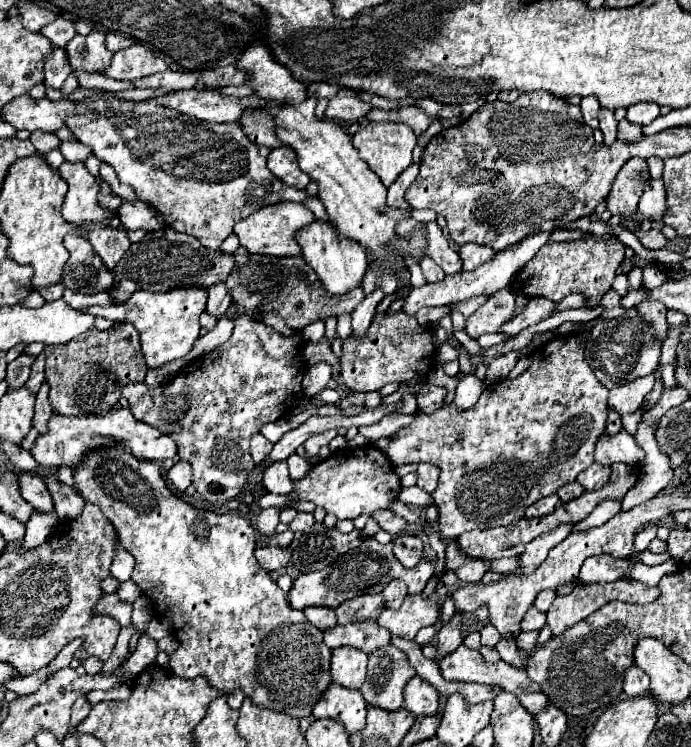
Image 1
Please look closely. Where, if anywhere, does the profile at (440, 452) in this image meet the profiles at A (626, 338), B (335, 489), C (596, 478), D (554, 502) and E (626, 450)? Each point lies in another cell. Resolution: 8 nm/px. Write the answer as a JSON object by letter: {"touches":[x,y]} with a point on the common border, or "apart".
{"A":{"touches":[589,364]},"B":{"touches":[388,458]},"C":{"touches":[583,470]},"D":{"touches":[538,500]},"E":{"touches":[595,445]}}

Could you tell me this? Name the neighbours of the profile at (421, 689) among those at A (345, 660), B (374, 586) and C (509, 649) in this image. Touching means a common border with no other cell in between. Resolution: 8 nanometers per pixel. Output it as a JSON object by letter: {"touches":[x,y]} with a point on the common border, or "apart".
{"A":"apart","B":"apart","C":"apart"}

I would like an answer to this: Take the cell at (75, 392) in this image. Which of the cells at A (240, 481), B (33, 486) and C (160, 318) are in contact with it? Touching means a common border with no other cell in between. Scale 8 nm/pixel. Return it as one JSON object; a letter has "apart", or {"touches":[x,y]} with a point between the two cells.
{"A":{"touches":[128,384]},"B":"apart","C":{"touches":[138,337]}}

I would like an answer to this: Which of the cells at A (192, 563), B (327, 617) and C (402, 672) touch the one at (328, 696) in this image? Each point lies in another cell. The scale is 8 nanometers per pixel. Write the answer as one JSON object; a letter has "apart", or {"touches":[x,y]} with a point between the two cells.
{"A":{"touches":[319,697]},"B":"apart","C":{"touches":[363,696]}}

